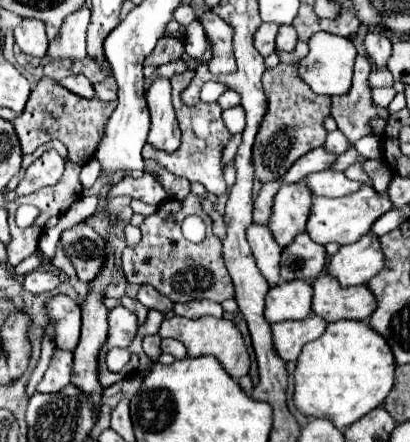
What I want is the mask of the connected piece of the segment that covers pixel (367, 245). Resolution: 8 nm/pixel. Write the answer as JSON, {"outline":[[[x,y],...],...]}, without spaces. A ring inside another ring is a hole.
{"outline":[[[373,233],[343,245],[327,265],[327,273],[337,277],[343,287],[367,283],[381,269],[385,269],[385,255],[379,237]]]}

